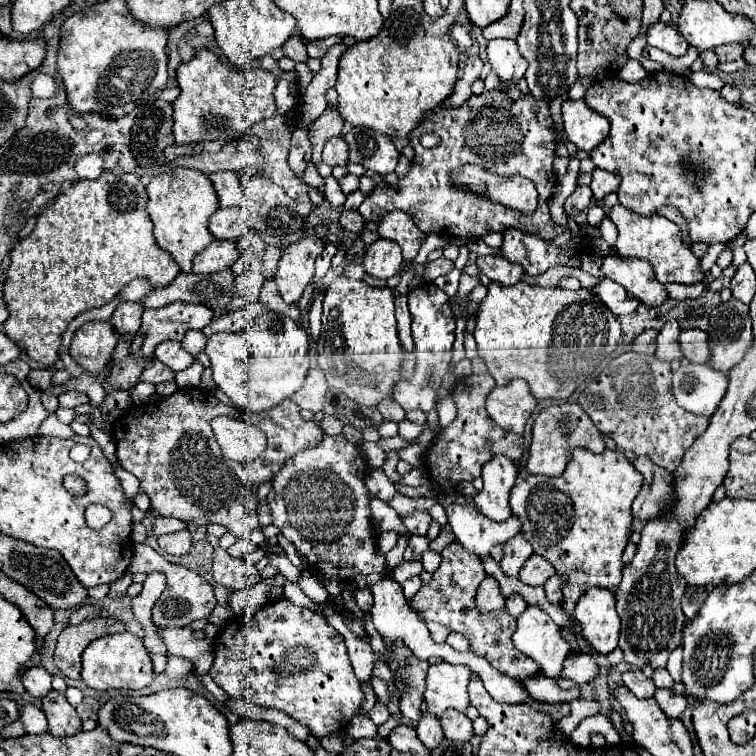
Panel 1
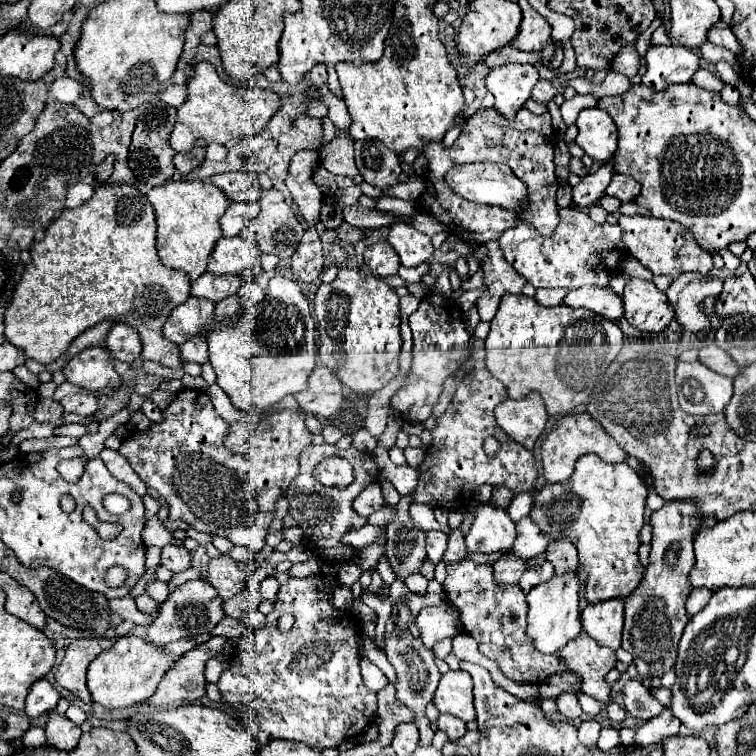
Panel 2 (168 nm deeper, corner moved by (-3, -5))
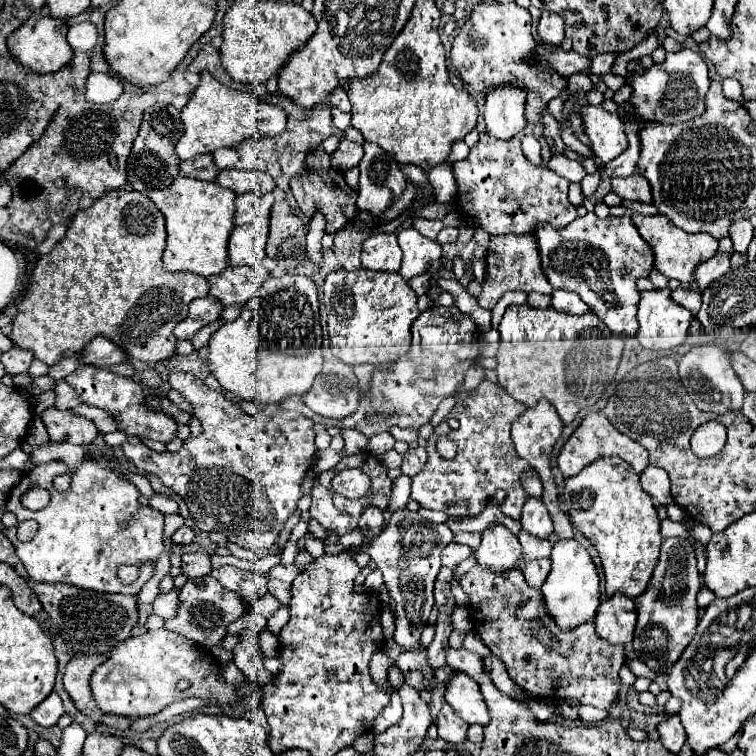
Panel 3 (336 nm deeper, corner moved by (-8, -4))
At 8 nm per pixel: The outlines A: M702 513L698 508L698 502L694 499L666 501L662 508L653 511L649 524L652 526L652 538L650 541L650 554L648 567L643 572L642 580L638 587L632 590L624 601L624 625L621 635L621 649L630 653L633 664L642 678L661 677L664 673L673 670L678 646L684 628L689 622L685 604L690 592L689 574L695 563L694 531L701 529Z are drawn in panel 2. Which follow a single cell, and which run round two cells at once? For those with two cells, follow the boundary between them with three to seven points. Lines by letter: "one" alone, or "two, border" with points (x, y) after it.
A: one

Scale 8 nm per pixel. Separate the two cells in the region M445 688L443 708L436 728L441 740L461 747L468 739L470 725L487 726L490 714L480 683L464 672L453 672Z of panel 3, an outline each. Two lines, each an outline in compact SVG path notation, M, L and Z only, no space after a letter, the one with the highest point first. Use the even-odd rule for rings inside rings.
M453 672L445 688L444 701L468 725L487 726L490 714L480 683L464 672Z
M446 701L443 702L443 708L439 712L436 725L439 733L438 738L453 746L461 747L468 739L470 725L462 722L461 718L458 718L457 714L454 714L453 709L449 707Z

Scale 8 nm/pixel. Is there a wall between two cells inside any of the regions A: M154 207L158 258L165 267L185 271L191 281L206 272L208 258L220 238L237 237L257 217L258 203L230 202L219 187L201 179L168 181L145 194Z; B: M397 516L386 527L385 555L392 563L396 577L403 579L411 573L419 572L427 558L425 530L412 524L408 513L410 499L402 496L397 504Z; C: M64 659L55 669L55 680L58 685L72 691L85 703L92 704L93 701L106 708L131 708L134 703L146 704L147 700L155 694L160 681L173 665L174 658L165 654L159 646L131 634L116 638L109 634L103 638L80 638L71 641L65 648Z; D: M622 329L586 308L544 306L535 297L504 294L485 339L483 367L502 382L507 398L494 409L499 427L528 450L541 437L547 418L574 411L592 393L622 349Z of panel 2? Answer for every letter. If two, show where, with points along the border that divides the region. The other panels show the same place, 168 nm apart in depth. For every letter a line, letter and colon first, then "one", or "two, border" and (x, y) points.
A: two, border (230, 202), (218, 220), (223, 235)
B: one
C: two, border (117, 638), (86, 669), (86, 686), (93, 700)
D: two, border (507, 398), (521, 398), (531, 391), (536, 391), (540, 395), (545, 410), (549, 414)

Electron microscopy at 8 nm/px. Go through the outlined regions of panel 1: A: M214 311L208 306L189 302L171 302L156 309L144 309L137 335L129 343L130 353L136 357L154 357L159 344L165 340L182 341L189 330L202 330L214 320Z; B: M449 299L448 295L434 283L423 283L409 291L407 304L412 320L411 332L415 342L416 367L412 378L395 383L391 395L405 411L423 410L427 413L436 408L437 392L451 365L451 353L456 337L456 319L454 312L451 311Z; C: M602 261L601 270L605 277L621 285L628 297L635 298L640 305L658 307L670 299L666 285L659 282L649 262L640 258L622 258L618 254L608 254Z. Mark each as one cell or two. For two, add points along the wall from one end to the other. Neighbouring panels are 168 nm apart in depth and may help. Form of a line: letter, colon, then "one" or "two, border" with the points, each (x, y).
A: one
B: one
C: one

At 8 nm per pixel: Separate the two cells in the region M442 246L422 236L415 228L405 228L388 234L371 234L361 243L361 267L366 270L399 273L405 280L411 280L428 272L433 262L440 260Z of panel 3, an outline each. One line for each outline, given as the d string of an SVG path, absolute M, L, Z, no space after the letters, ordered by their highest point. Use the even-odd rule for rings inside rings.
M415 228L396 231L398 244L403 253L399 274L405 280L411 280L428 272L433 262L440 260L442 246L422 236Z
M396 233L371 234L361 243L361 267L366 270L399 273L402 259Z

